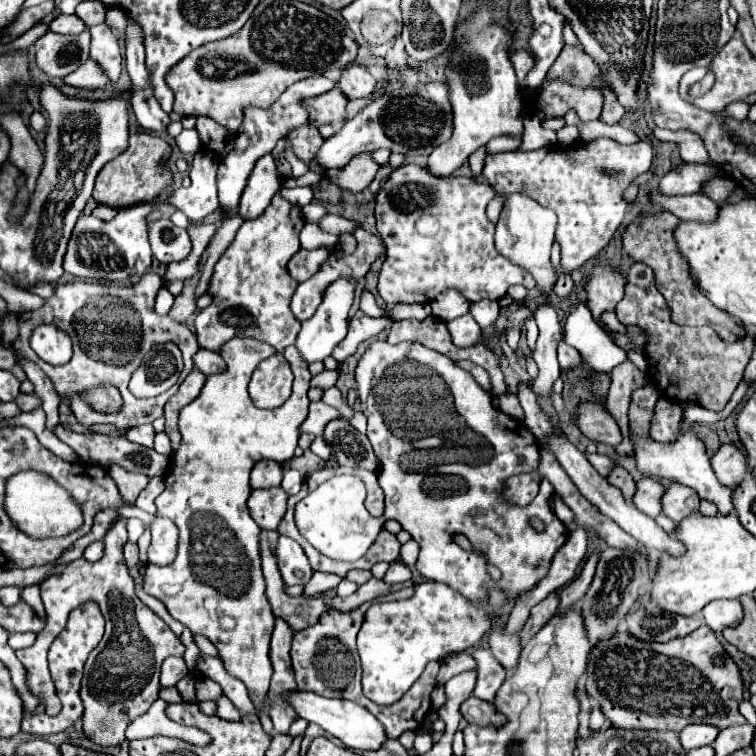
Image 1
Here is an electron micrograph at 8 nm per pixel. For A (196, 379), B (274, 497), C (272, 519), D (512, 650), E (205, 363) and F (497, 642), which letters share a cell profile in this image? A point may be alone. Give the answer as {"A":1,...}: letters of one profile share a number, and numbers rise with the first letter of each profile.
{"A":1,"B":2,"C":2,"D":3,"E":4,"F":3}

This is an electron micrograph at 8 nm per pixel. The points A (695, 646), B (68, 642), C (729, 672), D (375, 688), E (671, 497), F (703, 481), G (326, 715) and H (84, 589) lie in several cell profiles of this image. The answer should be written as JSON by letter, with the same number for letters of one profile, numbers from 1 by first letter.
{"A":1,"B":2,"C":1,"D":3,"E":4,"F":5,"G":6,"H":7}

